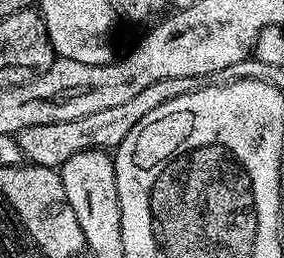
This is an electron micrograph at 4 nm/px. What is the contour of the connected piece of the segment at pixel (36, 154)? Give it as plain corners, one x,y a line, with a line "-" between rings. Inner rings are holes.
245,60
235,62
235,66
223,66
223,70
212,72
207,80
204,76
163,78
161,81
153,83
152,86
145,87
140,94
135,94
135,98
129,99
128,102
123,102
120,106
110,106
107,110
98,110
95,114
87,114
87,118
75,118
71,122
49,122
43,126
25,128
22,132
16,133
17,145
22,157
28,163
55,169
60,169
61,164
67,162
67,158
71,158
71,154
79,154
83,150
92,148
116,150
123,142
123,138
127,138
127,134
131,134
131,129
137,123
143,122
143,118
147,118
147,114
151,114
151,110
163,106
163,102
171,102
173,98
183,98
183,94
191,94
195,90
203,90
207,84
208,86
219,86
220,84
230,84
236,80
262,79
263,74
258,67
245,68
246,66

